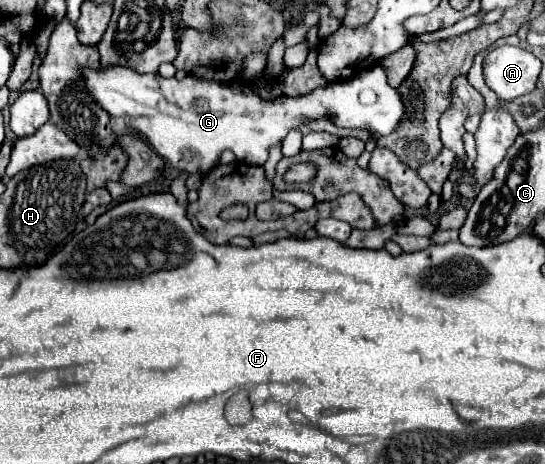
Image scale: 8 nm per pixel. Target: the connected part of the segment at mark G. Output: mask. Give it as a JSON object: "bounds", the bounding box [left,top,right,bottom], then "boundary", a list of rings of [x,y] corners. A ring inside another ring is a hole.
{"bounds":[81,65,403,175],"boundary":[[[109,65],[105,69],[81,67],[81,73],[83,73],[83,81],[87,85],[89,95],[97,101],[101,109],[105,109],[111,117],[121,117],[129,131],[137,131],[145,135],[151,147],[155,149],[155,153],[163,157],[165,161],[169,161],[173,167],[187,173],[197,173],[197,175],[205,175],[213,167],[217,167],[221,153],[227,149],[233,151],[239,161],[261,167],[265,165],[271,147],[281,145],[291,129],[301,131],[303,125],[313,119],[325,117],[337,127],[361,129],[361,131],[383,137],[383,135],[389,135],[393,127],[397,127],[403,115],[401,97],[397,95],[397,89],[387,83],[385,71],[379,65],[371,67],[369,71],[361,71],[361,75],[353,75],[353,79],[347,79],[341,83],[327,83],[325,87],[313,89],[307,95],[299,95],[299,97],[281,95],[275,99],[261,99],[249,87],[241,83],[217,83],[217,81],[197,79],[193,75],[185,75],[183,79],[177,79],[177,77],[165,79],[159,73],[137,73],[135,69],[123,67],[123,65]]]}

